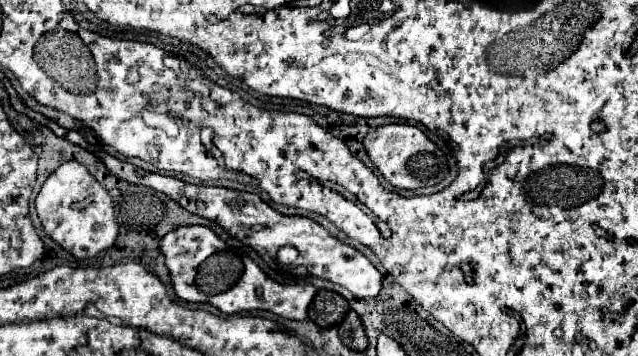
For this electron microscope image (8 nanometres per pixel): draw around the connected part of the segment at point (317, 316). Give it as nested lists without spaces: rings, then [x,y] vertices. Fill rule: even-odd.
[[[316,288],[316,290],[318,292],[312,300],[308,318],[320,328],[338,326],[344,316],[344,310],[348,310],[348,300],[334,290],[326,290],[326,288]]]

